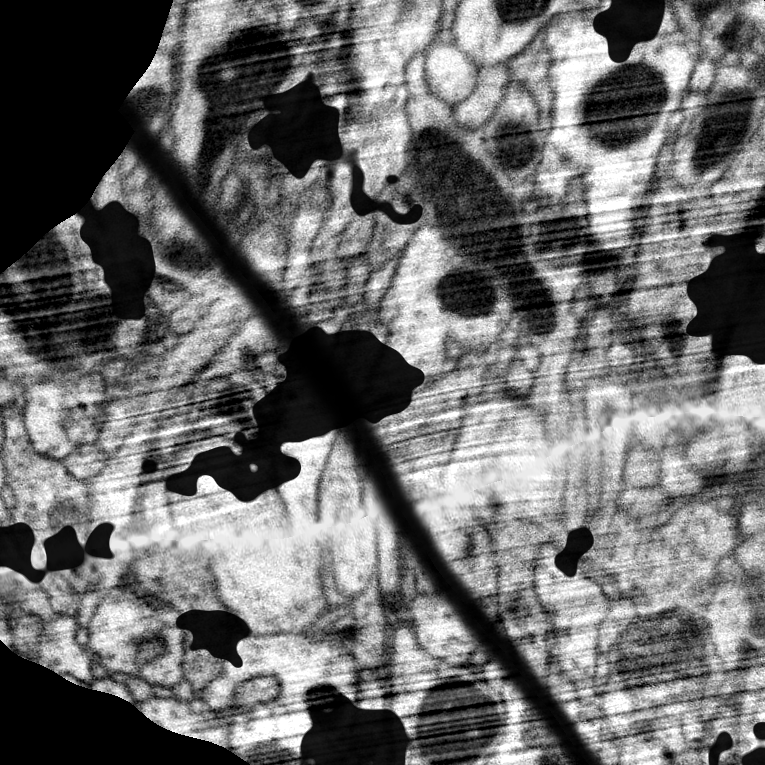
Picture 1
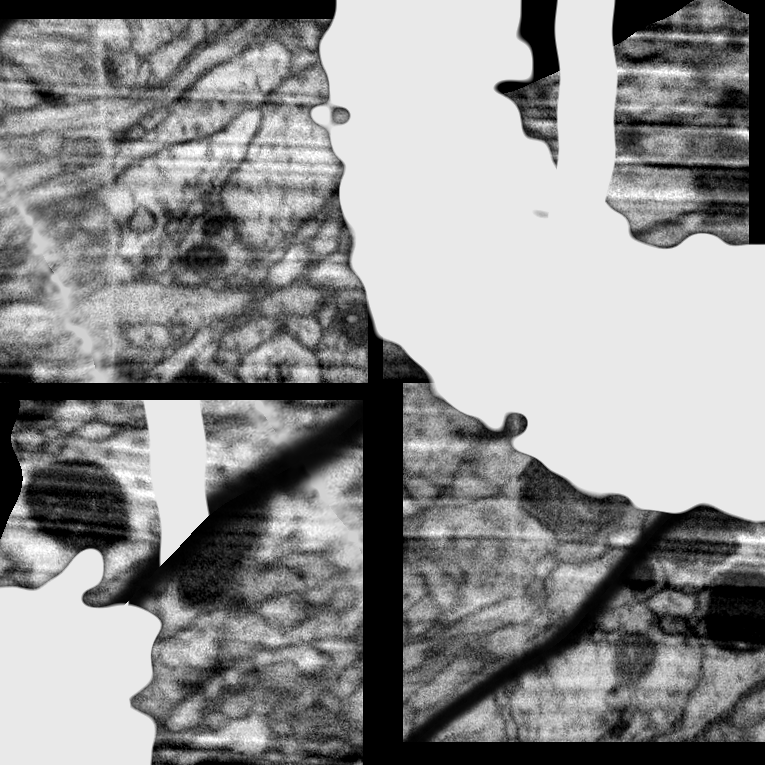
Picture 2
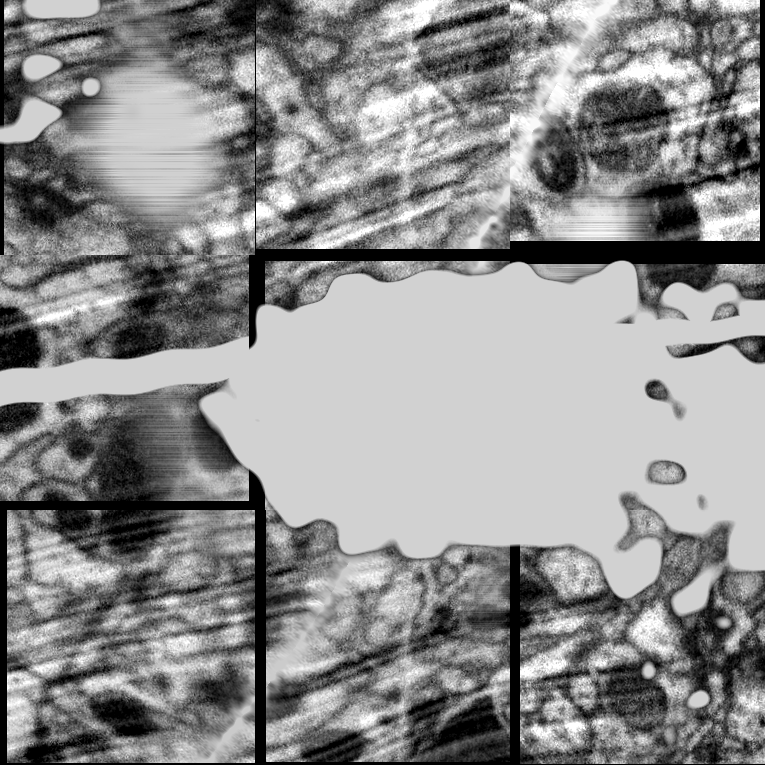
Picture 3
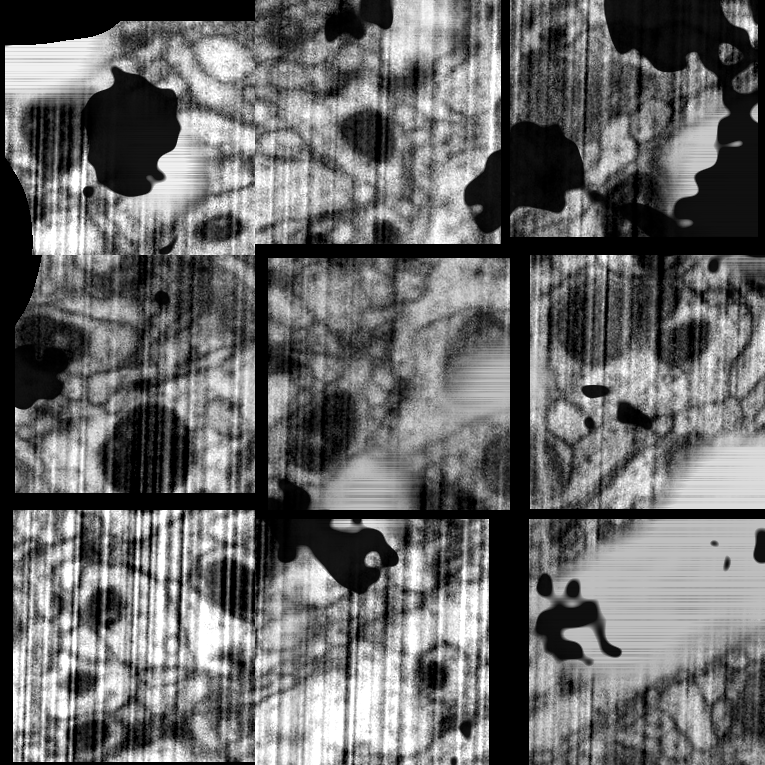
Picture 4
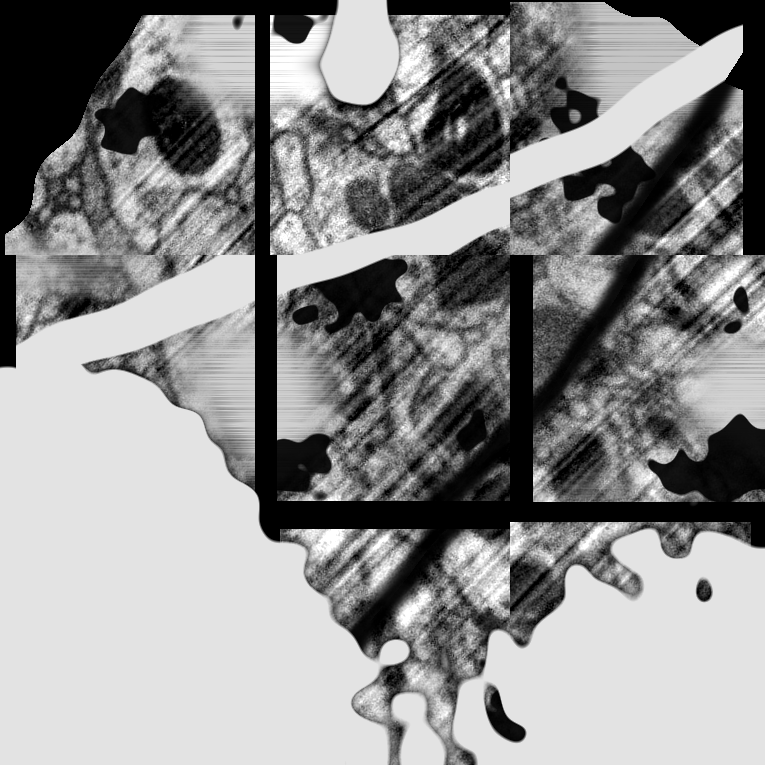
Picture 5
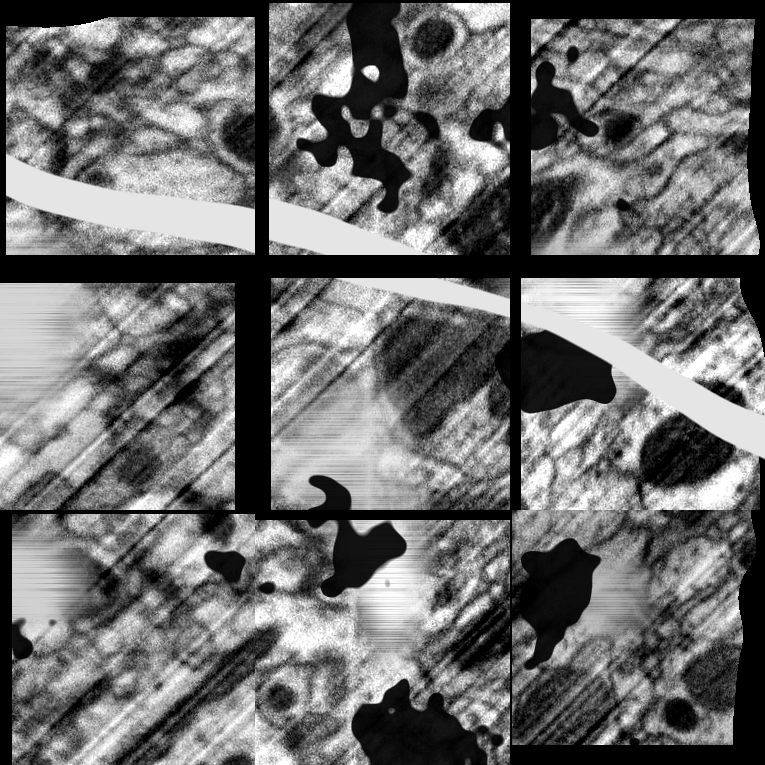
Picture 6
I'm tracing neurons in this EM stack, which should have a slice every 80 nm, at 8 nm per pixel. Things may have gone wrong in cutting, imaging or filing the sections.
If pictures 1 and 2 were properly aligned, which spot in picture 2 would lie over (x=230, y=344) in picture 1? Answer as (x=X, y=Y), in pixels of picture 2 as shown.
(x=153, y=284)

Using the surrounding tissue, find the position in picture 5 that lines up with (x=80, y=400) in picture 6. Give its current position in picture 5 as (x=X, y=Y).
(x=667, y=456)

